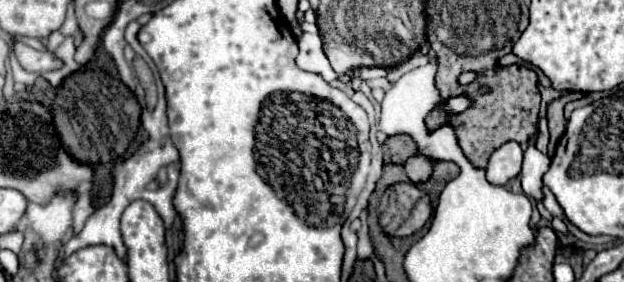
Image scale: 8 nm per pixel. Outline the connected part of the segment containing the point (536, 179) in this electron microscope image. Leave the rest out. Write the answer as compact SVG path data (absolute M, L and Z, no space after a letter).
M529 143L525 149L525 161L523 161L523 171L521 171L521 183L523 191L527 197L541 199L541 187L543 187L543 175L549 169L549 157L543 155L535 143Z

